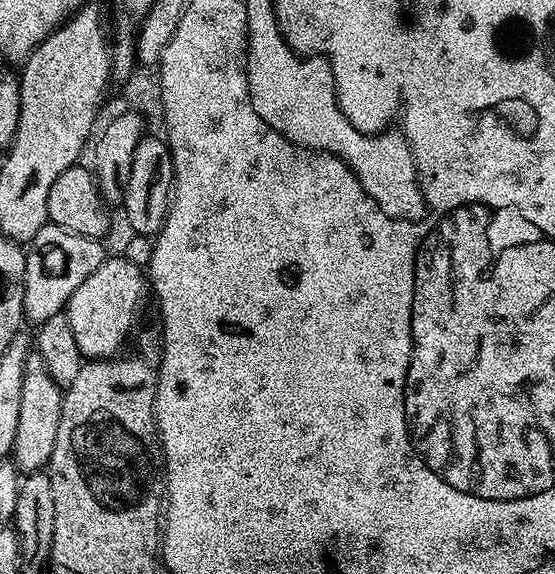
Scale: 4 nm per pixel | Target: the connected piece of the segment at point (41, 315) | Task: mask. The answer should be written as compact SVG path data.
M48 223L31 240L26 259L26 291L23 313L28 324L38 325L64 310L72 293L107 257L100 240L63 230Z

